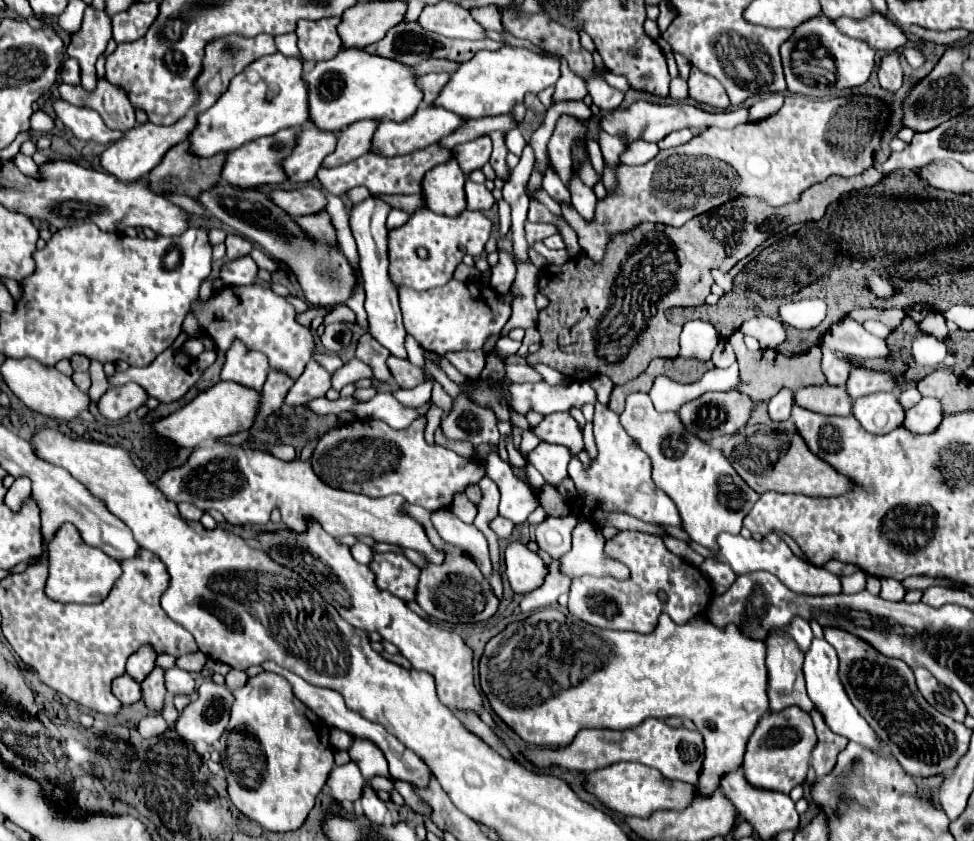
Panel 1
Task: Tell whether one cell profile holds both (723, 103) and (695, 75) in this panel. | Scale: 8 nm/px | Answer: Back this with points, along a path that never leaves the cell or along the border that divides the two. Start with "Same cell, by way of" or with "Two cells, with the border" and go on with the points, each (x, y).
Same cell, by way of (720, 103)

